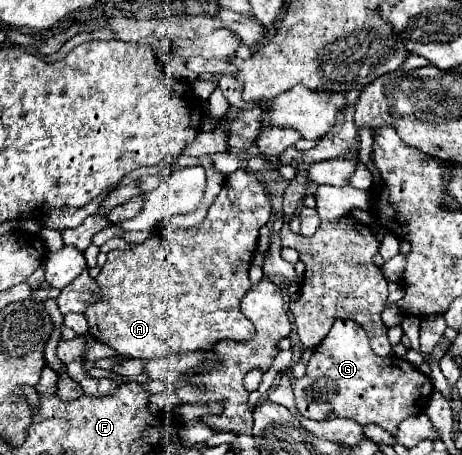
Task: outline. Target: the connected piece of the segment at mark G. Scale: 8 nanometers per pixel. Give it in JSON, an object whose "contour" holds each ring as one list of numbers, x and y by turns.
{"contour":[[337,320,327,338,315,348,307,364,307,374,291,380,295,406,301,416,311,420,349,418,361,426,377,424,389,434,395,434,401,420,425,412,431,388,431,380,407,360,395,354,387,358,377,356,369,346,367,334,353,320]]}

